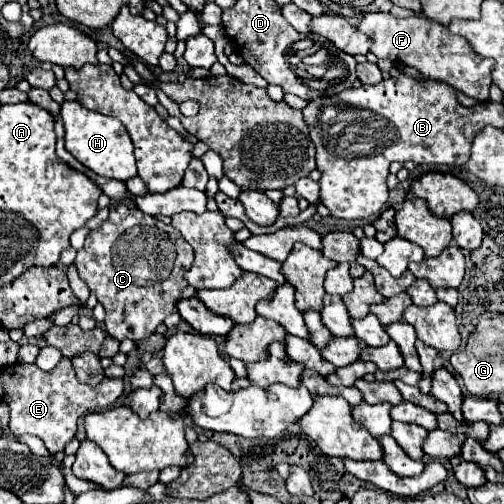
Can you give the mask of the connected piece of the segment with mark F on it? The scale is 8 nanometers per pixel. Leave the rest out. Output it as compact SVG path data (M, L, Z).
M377 11L377 13L365 13L357 25L361 33L371 37L371 53L379 59L389 59L393 63L403 63L407 67L415 67L425 77L449 83L457 91L465 93L467 97L481 101L489 99L489 87L491 87L491 67L493 59L477 55L471 45L459 37L453 35L447 27L433 23L429 19L421 17L407 17L399 19L391 13Z

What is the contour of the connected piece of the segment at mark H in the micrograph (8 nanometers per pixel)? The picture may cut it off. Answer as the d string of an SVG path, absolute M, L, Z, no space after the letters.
M65 101L61 105L61 119L65 125L65 149L85 167L97 175L105 175L117 181L129 181L137 175L133 143L121 121L97 111L89 111L77 101Z

